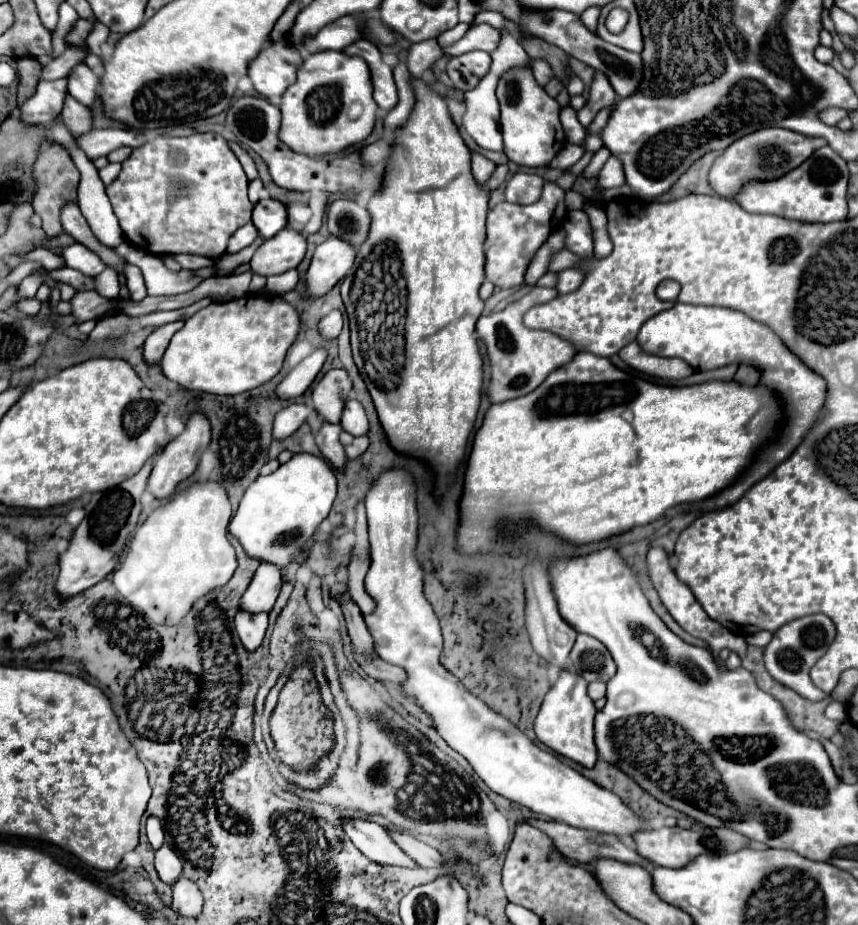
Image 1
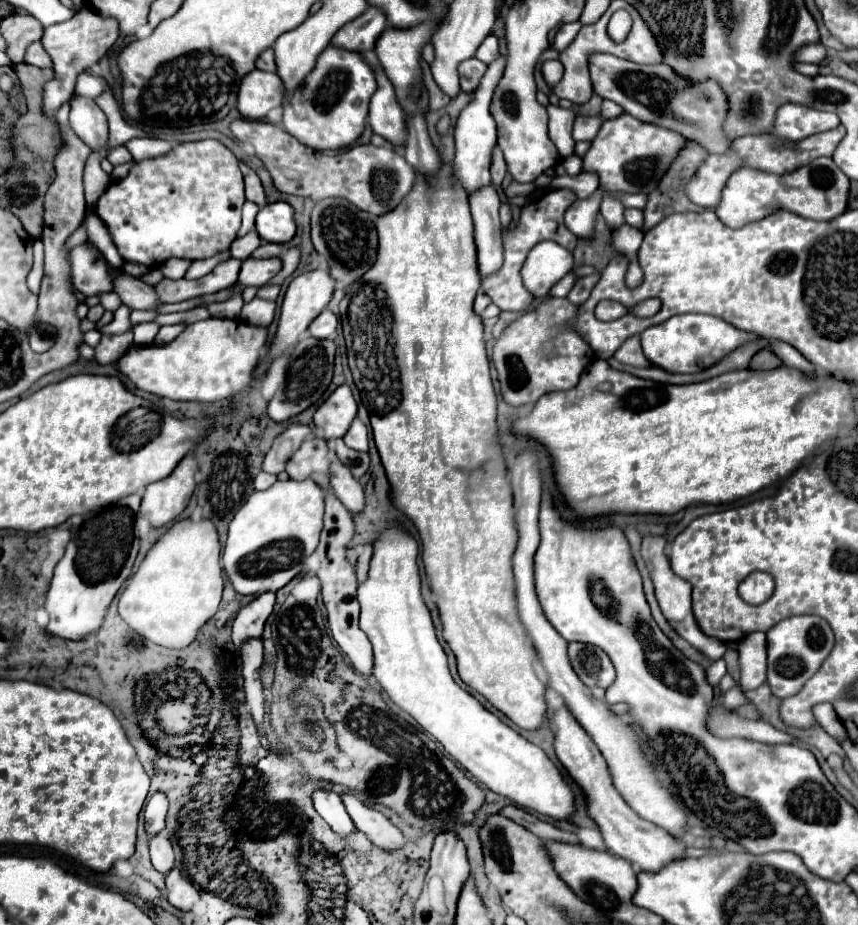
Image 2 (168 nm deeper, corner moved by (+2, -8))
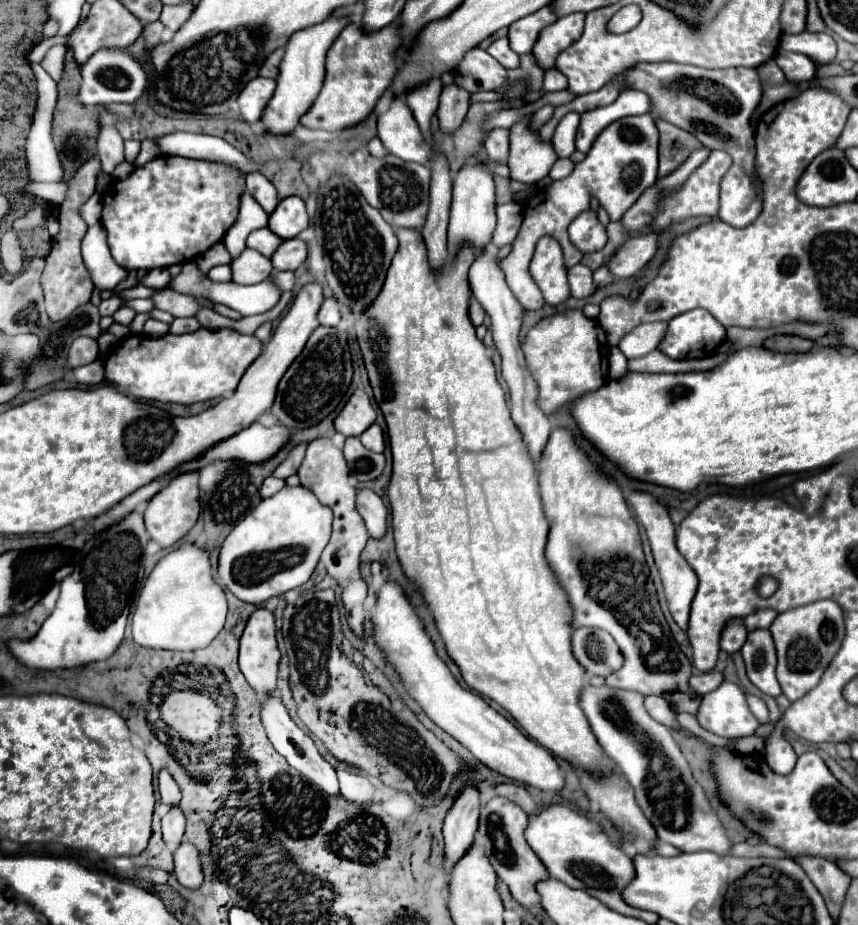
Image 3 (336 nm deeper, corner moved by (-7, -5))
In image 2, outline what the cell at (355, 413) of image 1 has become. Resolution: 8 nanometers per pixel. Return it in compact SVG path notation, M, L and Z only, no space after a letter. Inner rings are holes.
M355 418L349 432L345 434L345 444L353 450L359 450L359 452L367 452L367 444L369 444L369 436L367 436L367 426Z

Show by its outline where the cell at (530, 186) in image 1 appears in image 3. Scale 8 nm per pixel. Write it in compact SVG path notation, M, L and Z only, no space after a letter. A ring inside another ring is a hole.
M504 203L504 205L498 205L496 213L498 213L498 223L494 229L492 243L494 247L500 249L516 239L522 223L522 207L520 203Z

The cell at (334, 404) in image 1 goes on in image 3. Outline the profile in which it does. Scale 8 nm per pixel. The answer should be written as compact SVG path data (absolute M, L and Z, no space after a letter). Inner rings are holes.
M356 389L350 395L350 399L346 401L346 405L342 407L342 411L336 415L334 427L336 427L336 431L340 431L346 437L352 437L352 435L358 437L374 421L376 421L376 411L370 405L368 395L362 389Z

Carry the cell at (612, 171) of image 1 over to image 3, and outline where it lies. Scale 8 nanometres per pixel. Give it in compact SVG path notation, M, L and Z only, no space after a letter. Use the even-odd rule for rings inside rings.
M588 209L582 211L582 215L578 215L570 227L568 227L568 235L570 241L582 251L582 253L592 253L598 251L606 245L608 235L606 235L606 227L598 221L596 211Z

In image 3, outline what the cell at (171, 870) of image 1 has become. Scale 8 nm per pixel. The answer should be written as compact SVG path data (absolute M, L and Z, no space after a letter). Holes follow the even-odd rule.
M172 807L164 817L162 817L162 835L164 835L164 843L174 851L180 847L182 837L184 837L184 825L186 819L180 811L180 807Z

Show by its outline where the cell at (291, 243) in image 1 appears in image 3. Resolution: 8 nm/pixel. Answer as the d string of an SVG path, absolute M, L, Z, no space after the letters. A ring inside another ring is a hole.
M244 249L244 253L230 263L232 281L238 285L256 285L272 273L272 261L264 255L258 255L254 249Z

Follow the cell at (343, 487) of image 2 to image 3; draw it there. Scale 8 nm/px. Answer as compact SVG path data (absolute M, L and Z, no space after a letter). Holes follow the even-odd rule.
M360 489L356 493L356 509L364 517L370 537L380 539L386 531L386 505L372 489Z

